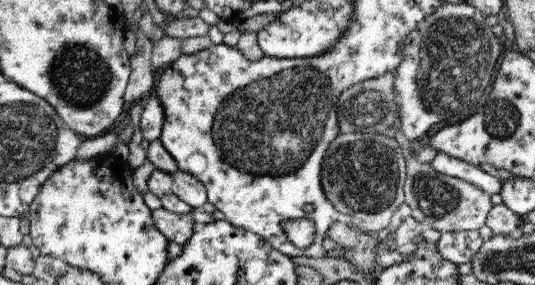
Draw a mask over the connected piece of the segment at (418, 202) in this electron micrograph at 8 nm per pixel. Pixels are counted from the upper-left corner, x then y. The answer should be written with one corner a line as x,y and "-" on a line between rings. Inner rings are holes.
416,158
408,159
403,188
405,202
411,208
411,215
421,225
427,224
440,232
476,231
487,225
487,217
493,206
491,194
476,184
436,171
432,164
420,163

